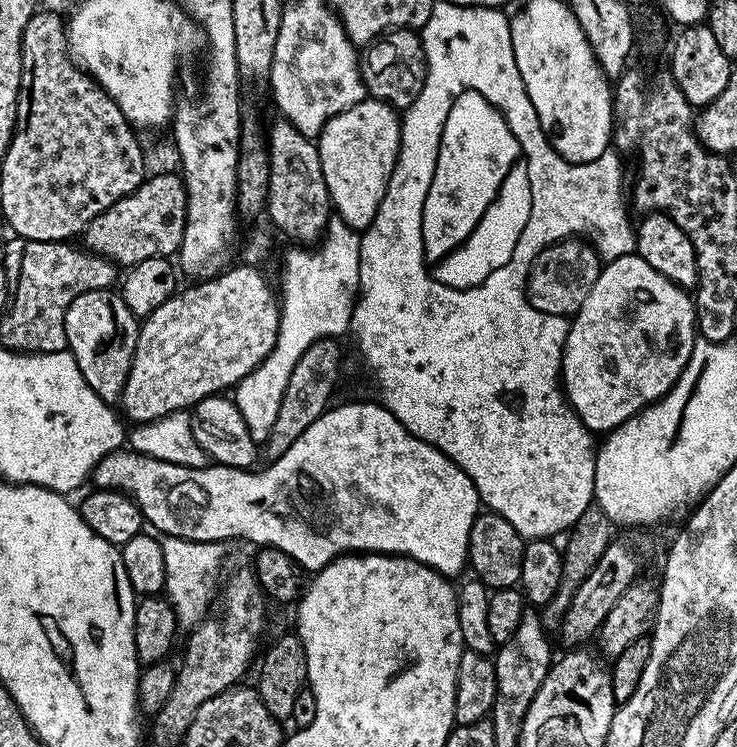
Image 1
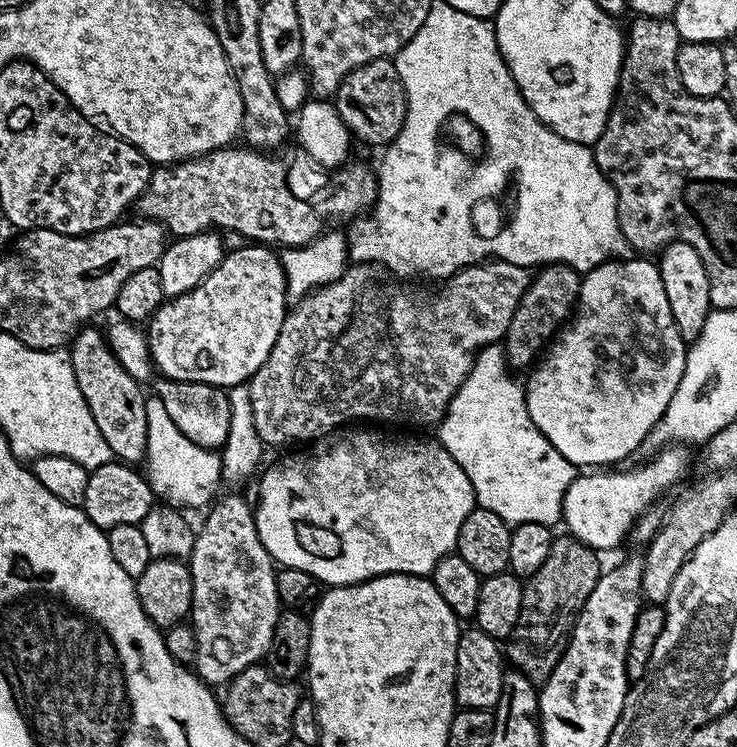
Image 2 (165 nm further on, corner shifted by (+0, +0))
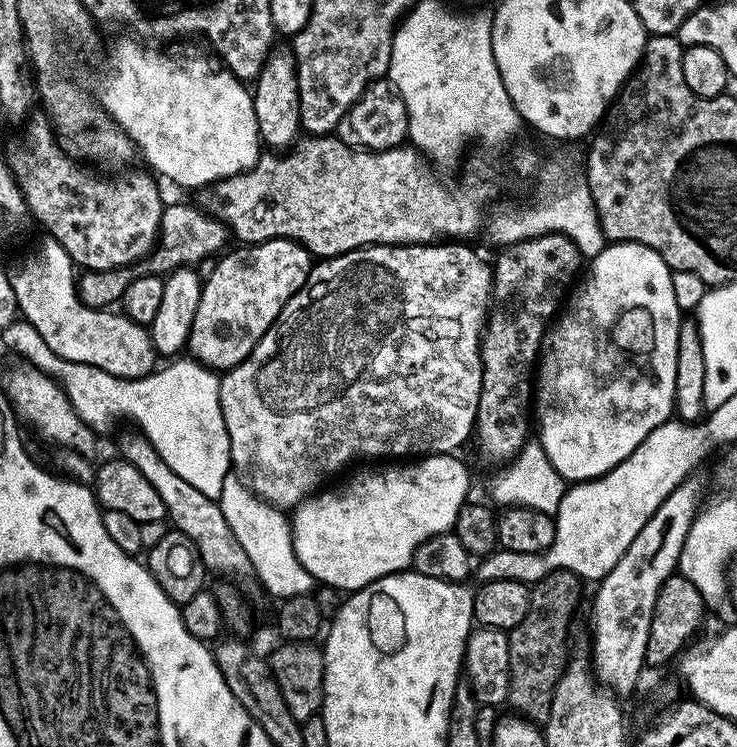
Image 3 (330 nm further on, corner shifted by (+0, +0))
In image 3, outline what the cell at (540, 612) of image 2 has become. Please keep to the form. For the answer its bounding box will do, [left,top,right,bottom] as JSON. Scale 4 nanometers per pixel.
[506,570,580,726]

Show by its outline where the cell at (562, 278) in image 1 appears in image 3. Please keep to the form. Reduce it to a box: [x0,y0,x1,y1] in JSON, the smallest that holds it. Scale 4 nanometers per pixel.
[220,242,492,510]

